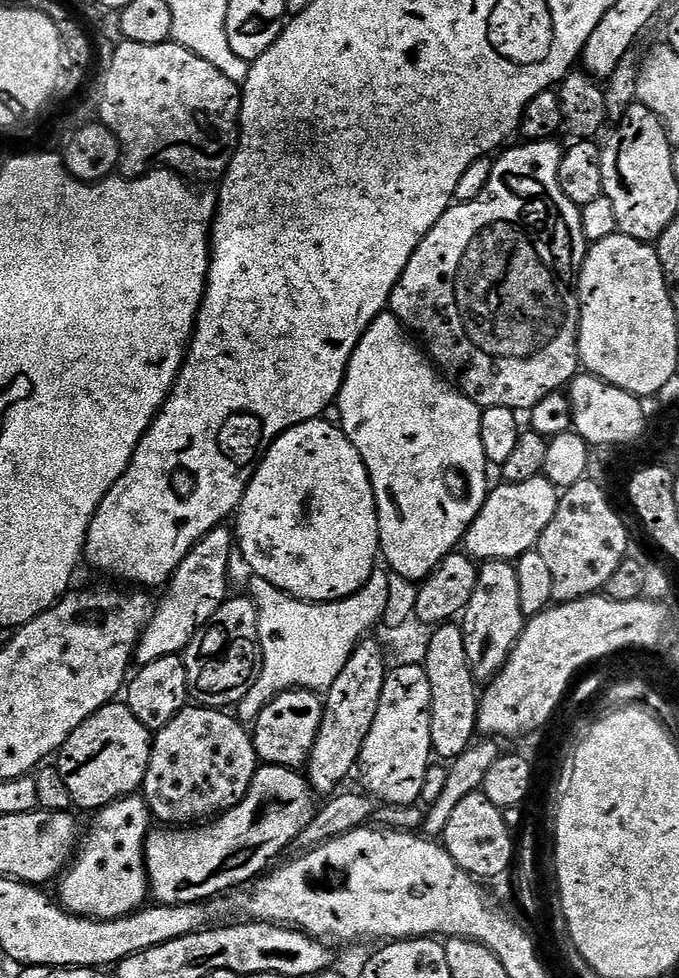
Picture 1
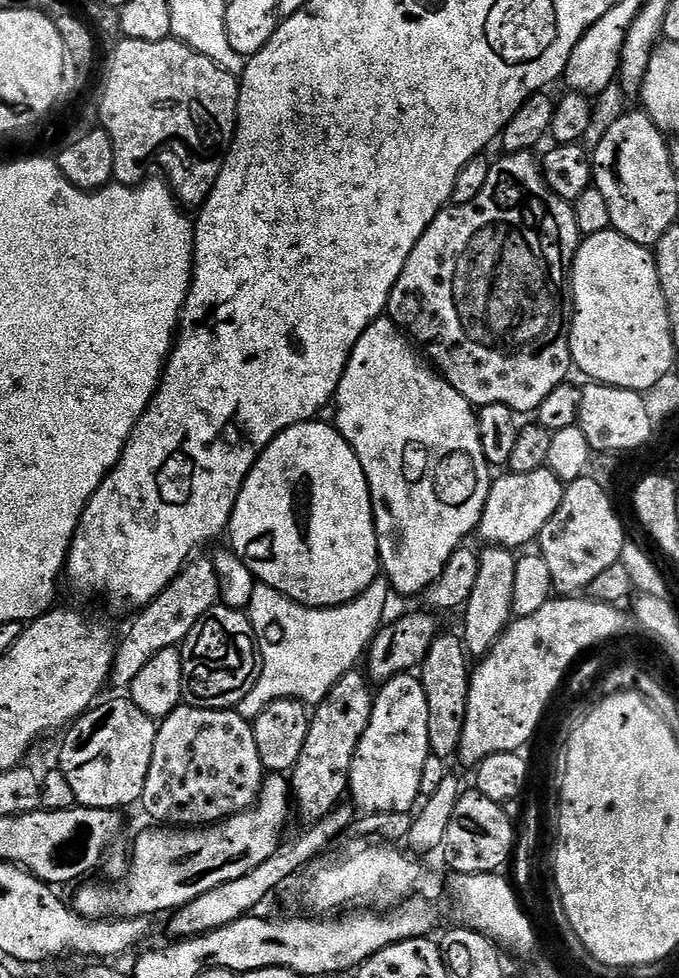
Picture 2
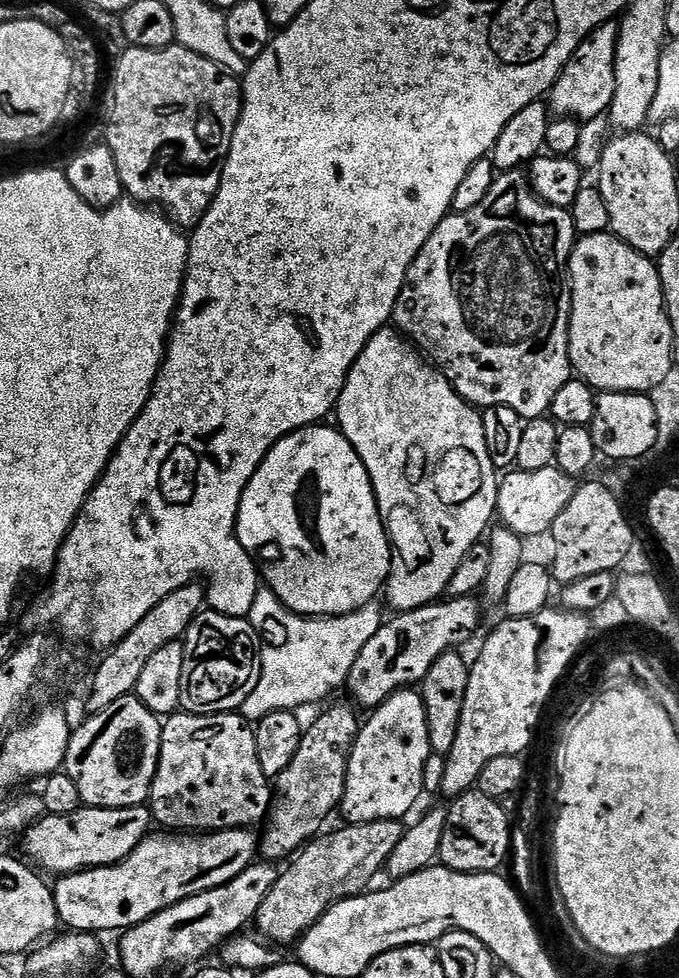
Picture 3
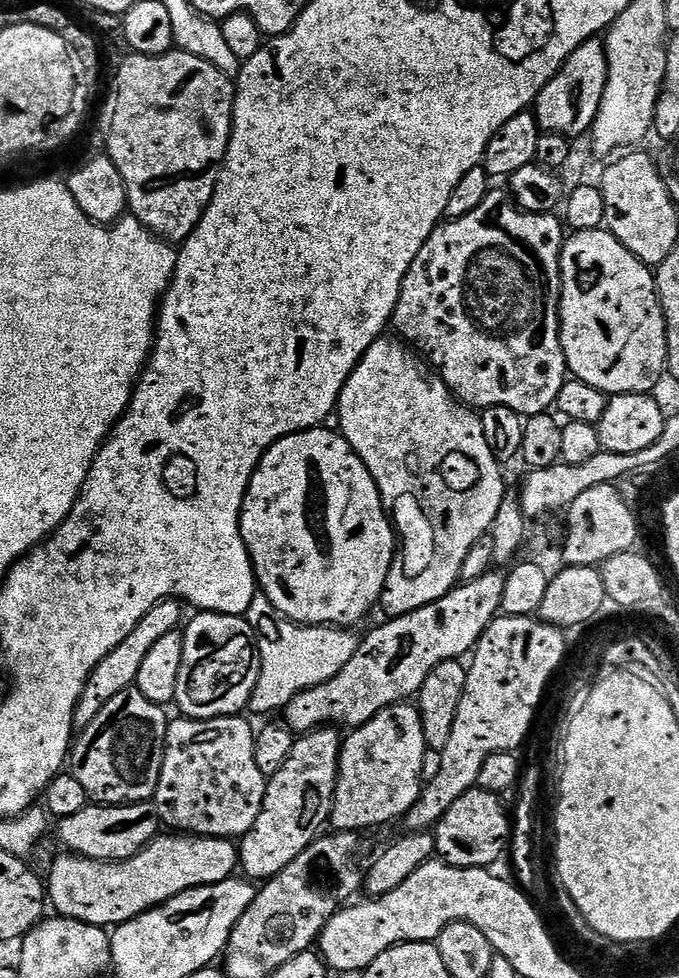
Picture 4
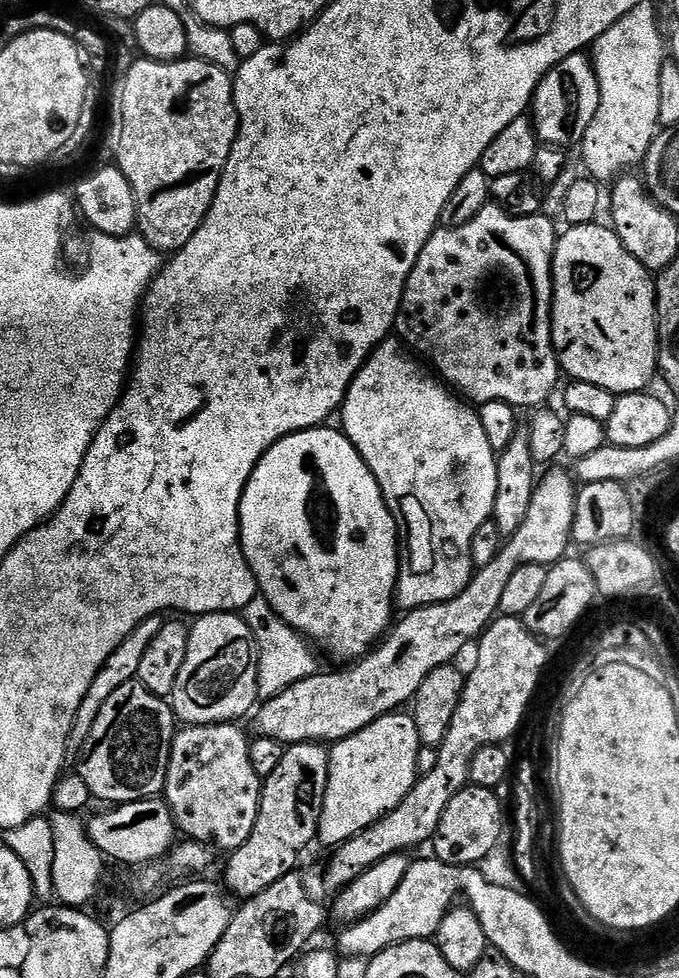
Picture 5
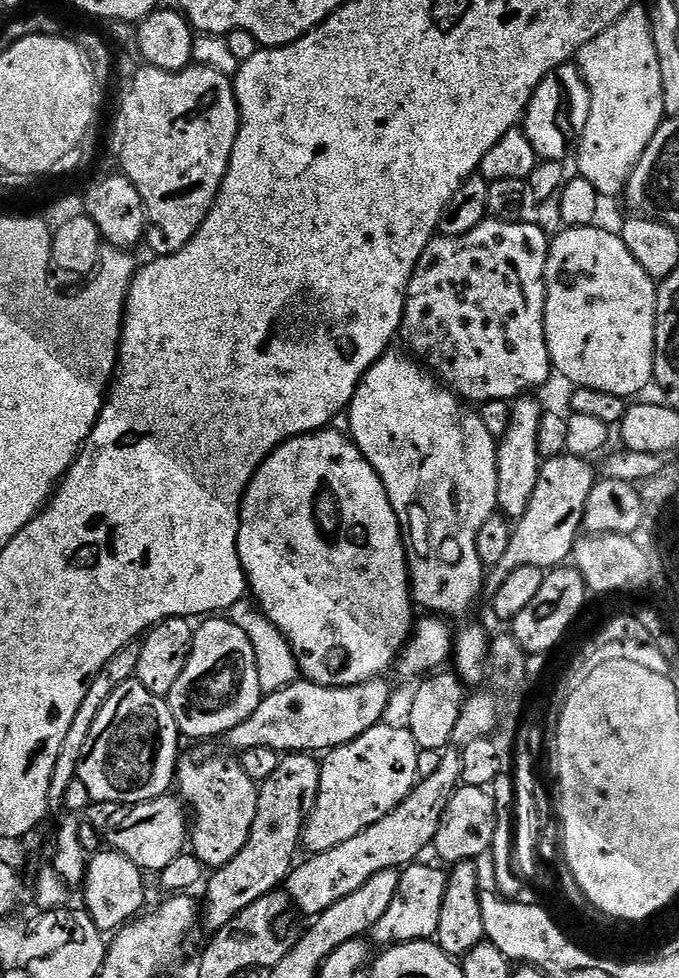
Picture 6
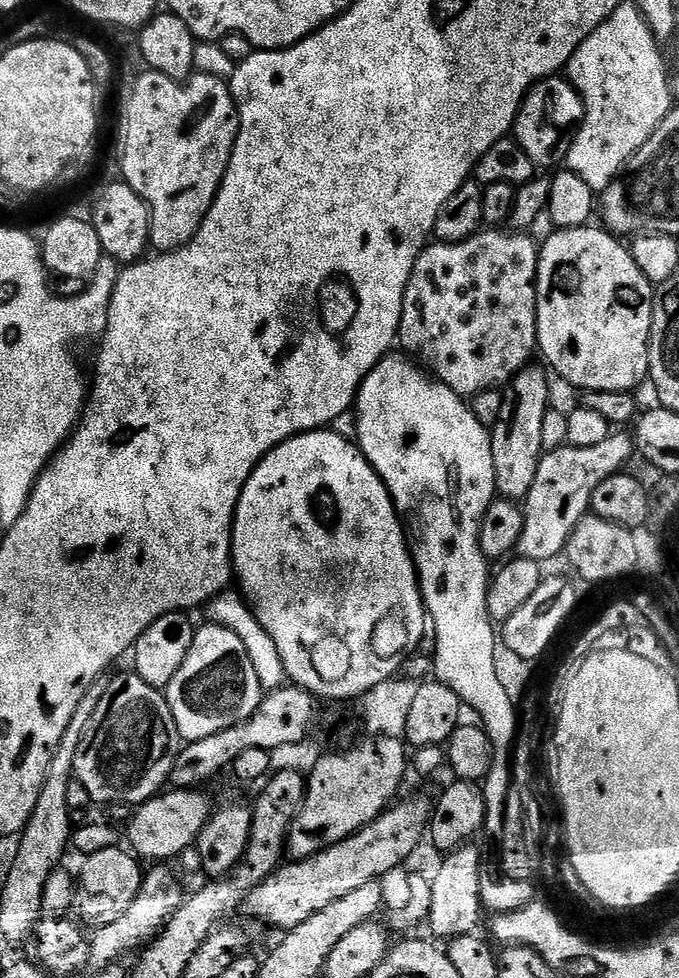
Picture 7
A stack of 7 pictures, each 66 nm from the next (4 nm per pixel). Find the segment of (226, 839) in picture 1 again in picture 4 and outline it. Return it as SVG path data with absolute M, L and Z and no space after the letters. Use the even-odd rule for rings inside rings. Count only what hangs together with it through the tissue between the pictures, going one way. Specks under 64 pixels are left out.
M160 834L129 860L91 860L89 856L63 854L52 864L46 875L46 900L57 917L76 919L78 922L94 924L102 929L124 924L149 912L159 904L186 890L217 884L233 879L238 868L238 848L231 840L219 840L213 836L191 834Z

